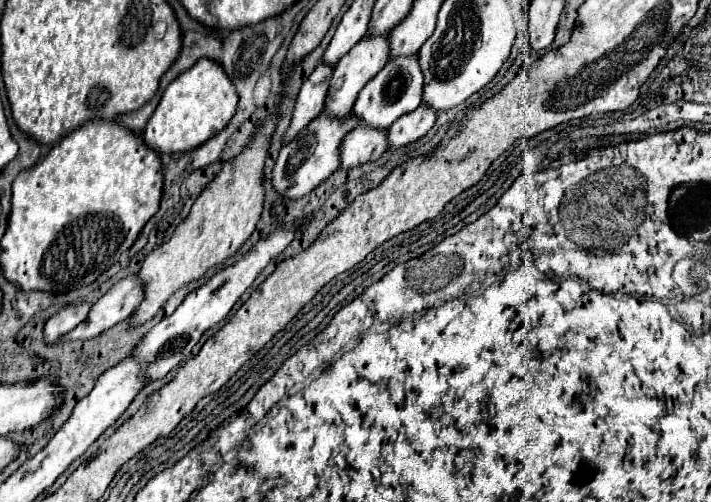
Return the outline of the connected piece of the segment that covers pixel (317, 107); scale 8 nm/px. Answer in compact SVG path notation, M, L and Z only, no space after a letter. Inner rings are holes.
M322 62L314 68L310 78L302 84L302 90L300 90L296 106L294 106L292 122L290 122L290 128L284 136L284 140L290 140L290 136L296 136L296 132L302 130L308 124L308 120L318 116L318 112L324 108L332 74L334 74L334 66Z

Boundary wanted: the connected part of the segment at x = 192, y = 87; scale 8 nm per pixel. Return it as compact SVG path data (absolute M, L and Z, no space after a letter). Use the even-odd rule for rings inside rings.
M198 60L190 70L172 80L170 86L164 90L160 104L146 124L144 140L158 154L190 152L216 136L222 128L226 128L236 112L236 104L238 94L224 74L222 66L218 62Z

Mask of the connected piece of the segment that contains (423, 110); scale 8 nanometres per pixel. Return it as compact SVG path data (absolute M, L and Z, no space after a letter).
M420 104L416 110L400 116L390 126L390 146L400 148L400 146L420 140L434 126L436 118L438 118L436 110L426 104Z

